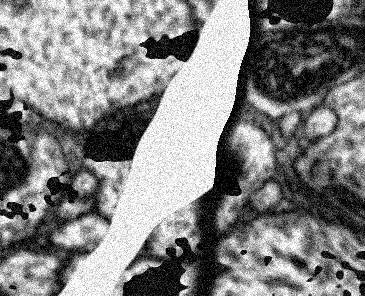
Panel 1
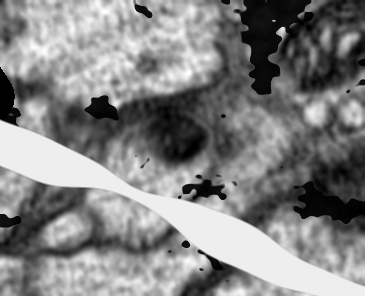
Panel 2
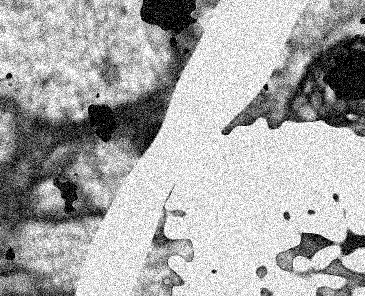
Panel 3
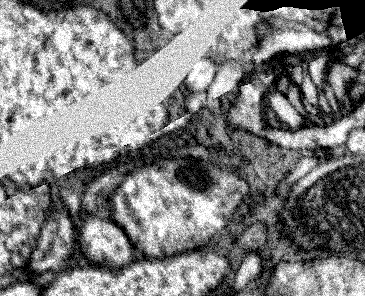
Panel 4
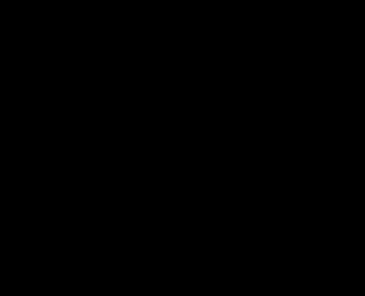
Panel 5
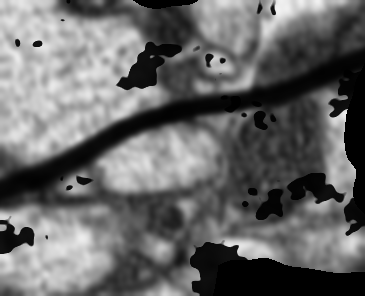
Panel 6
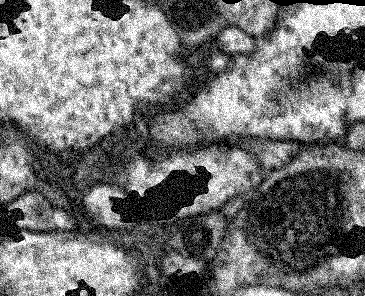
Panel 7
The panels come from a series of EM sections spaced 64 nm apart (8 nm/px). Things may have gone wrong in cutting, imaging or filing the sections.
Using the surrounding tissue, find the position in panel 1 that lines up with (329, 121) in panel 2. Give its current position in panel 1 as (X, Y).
(300, 132)

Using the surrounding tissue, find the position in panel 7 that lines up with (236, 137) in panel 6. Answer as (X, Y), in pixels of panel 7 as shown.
(266, 191)

